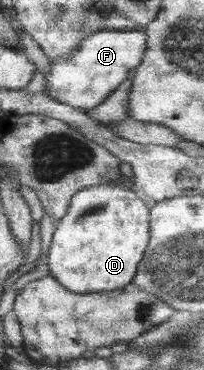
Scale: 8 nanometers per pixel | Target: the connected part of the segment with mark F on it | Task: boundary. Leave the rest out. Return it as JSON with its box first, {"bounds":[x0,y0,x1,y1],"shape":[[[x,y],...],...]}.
{"bounds":[45,29,148,109],"shape":[[[145,29],[141,31],[115,31],[104,30],[87,37],[81,48],[71,58],[59,58],[50,60],[52,68],[48,78],[48,88],[45,96],[53,100],[61,101],[71,106],[84,109],[97,108],[103,104],[128,78],[133,70],[142,65],[145,55],[148,52],[148,34]]]}

